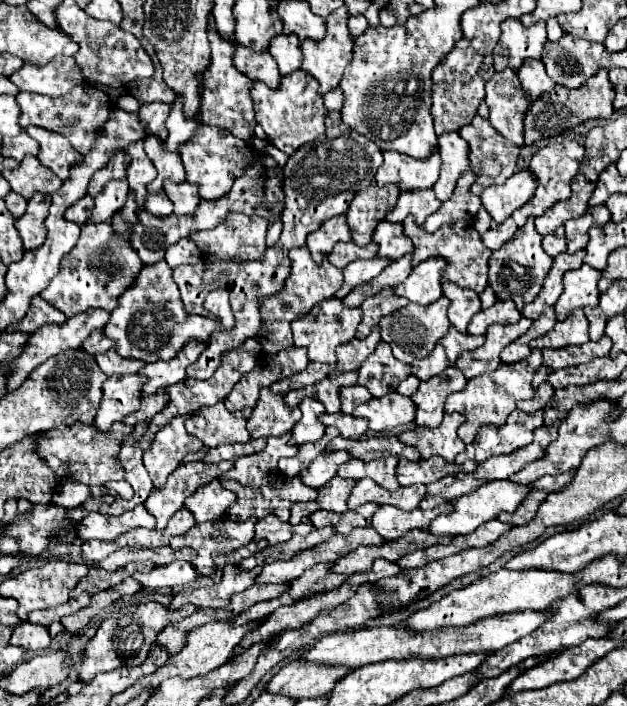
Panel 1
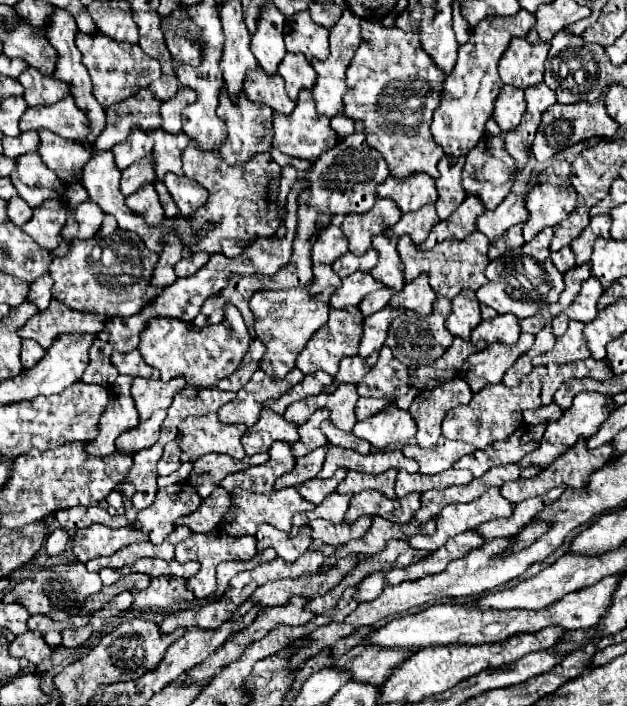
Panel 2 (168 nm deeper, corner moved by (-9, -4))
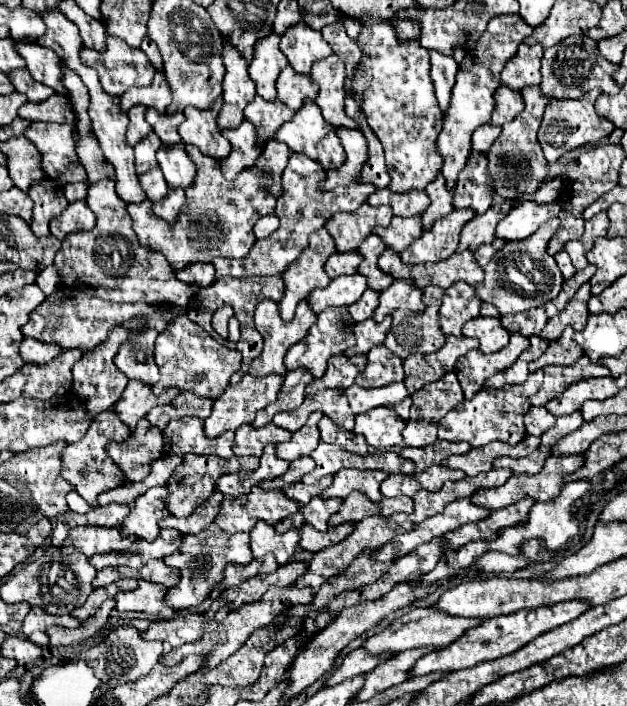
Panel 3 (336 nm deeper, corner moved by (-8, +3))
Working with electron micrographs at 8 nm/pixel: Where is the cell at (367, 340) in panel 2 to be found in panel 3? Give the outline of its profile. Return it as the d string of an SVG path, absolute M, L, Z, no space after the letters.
M368 318L364 322L358 322L354 326L356 346L346 350L346 354L348 356L352 356L352 354L366 354L370 348L382 344L384 338L386 338L386 332L390 330L390 324L392 324L392 318L386 318L384 322L374 322L372 318Z

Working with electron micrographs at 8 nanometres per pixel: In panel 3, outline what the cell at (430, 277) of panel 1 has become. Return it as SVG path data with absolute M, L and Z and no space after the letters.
M396 280L388 290L380 292L380 304L374 312L374 320L382 322L382 318L392 314L396 308L422 312L424 310L422 288L418 288L414 282L398 282Z

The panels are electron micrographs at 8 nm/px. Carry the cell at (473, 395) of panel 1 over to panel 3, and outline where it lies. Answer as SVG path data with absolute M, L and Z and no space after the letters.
M504 386L498 390L482 388L472 400L460 402L454 410L450 410L442 422L438 424L438 438L450 442L468 442L470 446L486 446L494 440L502 440L508 444L516 444L526 434L524 428L524 412L528 412L530 402L522 396L520 386Z

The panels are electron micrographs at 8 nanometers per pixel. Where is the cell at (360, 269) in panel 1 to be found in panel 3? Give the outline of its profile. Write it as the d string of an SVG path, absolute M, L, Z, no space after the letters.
M362 274L338 276L326 288L318 288L308 296L308 302L314 312L322 312L328 306L350 306L366 290L366 278Z

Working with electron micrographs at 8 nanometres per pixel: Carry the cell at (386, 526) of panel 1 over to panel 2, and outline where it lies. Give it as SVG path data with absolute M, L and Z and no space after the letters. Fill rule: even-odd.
M373 517L373 523L369 527L369 531L361 537L361 539L355 539L355 541L349 541L341 547L335 549L333 555L325 557L323 565L321 565L321 573L335 567L339 559L343 557L349 557L349 555L375 555L379 553L379 549L383 549L383 545L389 541L389 539L405 539L413 533L421 533L421 527L415 525L415 523L407 523L407 525L401 525L401 523L391 523L383 517ZM411 527L411 529L409 529Z

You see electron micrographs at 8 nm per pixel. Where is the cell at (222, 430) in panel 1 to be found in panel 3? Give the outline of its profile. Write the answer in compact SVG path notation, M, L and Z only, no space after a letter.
M186 416L180 420L170 420L164 430L164 450L166 454L216 454L220 458L234 456L234 432L226 432L218 438L206 438L202 430L204 422L196 416Z

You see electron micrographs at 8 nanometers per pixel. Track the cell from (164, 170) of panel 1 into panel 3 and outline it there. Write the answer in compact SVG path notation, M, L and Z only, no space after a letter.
M148 110L146 120L150 122L153 131L160 136L164 146L176 146L176 144L182 142L178 134L178 124L184 120L182 112L168 116L168 114L158 114L156 110Z

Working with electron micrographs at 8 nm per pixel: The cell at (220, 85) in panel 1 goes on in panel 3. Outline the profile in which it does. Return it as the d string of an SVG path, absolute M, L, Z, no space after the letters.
M244 120L238 128L226 128L222 134L226 134L226 138L230 140L232 150L226 158L222 158L220 168L228 180L234 180L240 170L252 166L260 156L258 134L254 130L254 124L248 120Z

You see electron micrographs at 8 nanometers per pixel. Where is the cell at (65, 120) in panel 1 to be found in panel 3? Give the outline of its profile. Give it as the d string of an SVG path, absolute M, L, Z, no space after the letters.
M54 94L44 102L26 102L22 110L18 110L18 116L30 122L42 120L42 122L58 122L58 124L74 124L74 112L70 106L70 100L64 94Z

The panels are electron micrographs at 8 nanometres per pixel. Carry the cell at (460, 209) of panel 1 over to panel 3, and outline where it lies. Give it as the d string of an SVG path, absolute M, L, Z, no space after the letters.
M452 210L452 214L434 222L430 230L424 230L402 254L404 264L424 264L450 258L458 250L458 234L462 226L474 218L474 210Z

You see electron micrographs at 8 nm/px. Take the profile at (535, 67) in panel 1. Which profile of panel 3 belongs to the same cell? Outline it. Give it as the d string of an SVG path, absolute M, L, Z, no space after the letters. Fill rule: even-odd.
M526 86L526 90L522 90L522 98L524 98L526 108L518 114L518 118L514 118L506 126L502 126L502 132L500 132L496 142L494 142L494 146L488 150L488 168L490 168L490 176L494 180L494 190L496 190L496 194L500 194L502 198L508 198L508 200L514 200L522 192L534 192L540 186L540 182L542 182L542 174L538 174L536 166L548 165L542 150L540 150L537 134L540 122L542 122L544 108L546 108L546 104L548 104L550 98L546 98L538 86ZM503 152L505 152L505 159L502 159ZM505 161L508 165L505 169L507 171L506 173L503 172L502 167L502 163ZM515 161L522 165L521 169L513 167ZM508 180L514 180L516 182L510 186Z

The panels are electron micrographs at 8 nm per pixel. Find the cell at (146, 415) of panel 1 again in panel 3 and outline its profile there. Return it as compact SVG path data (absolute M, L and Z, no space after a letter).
M142 418L124 442L110 442L108 454L130 482L142 482L150 474L150 462L162 458L162 432Z

